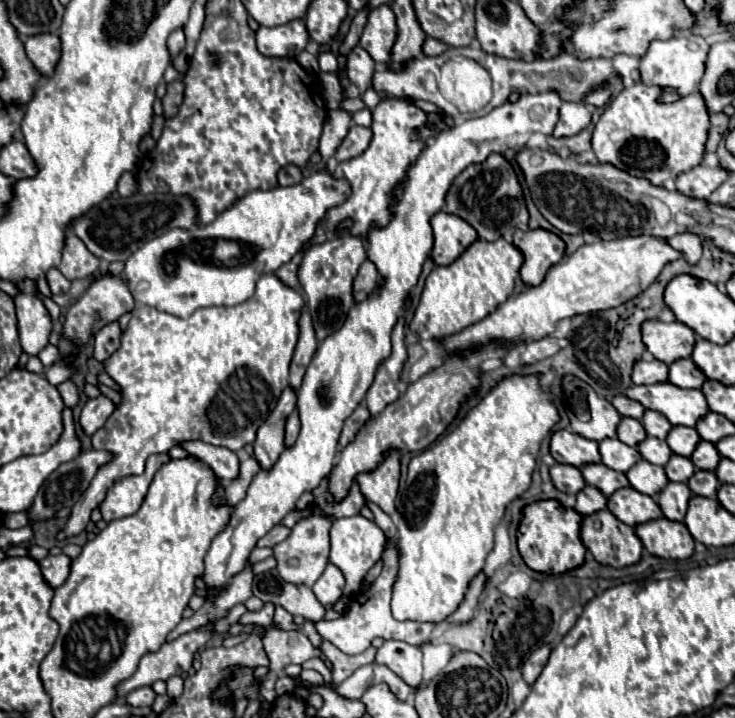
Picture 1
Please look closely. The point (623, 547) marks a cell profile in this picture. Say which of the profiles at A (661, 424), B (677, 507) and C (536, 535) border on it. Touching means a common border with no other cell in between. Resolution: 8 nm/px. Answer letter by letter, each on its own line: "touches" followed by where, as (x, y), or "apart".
A: apart
B: apart
C: touches (580, 537)

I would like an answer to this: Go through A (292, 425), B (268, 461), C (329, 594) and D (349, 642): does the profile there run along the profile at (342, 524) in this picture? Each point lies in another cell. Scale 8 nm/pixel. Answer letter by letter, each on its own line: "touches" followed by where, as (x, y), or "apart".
A: apart
B: apart
C: touches (342, 574)
D: touches (383, 549)

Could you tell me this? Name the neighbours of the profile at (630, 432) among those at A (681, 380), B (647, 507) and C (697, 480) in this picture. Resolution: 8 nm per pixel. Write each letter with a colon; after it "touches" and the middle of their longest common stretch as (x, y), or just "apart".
A: apart
B: apart
C: apart

